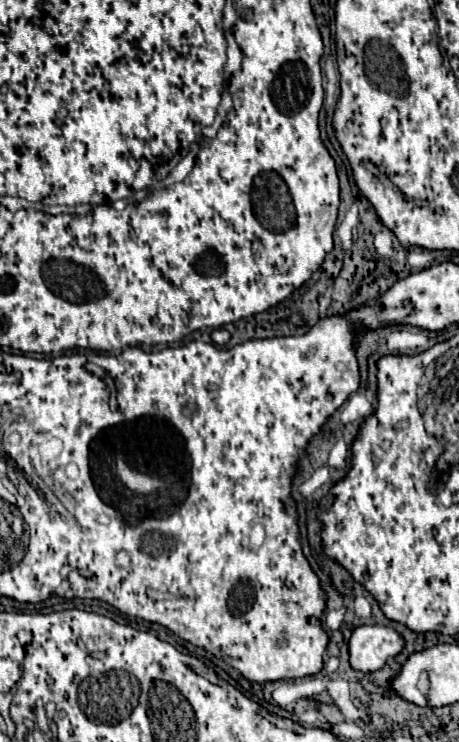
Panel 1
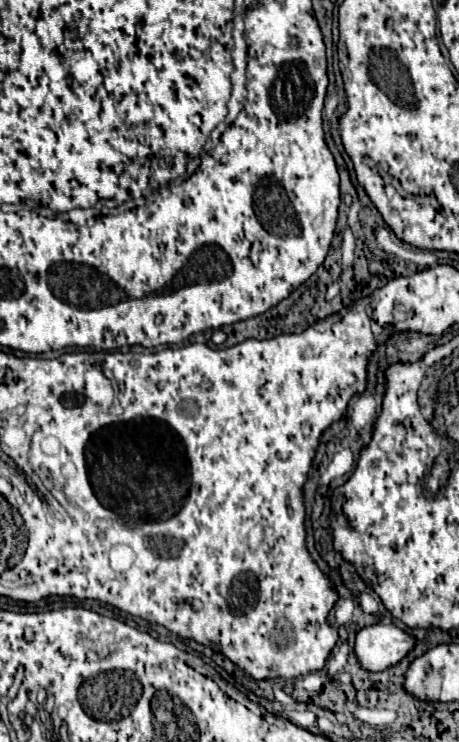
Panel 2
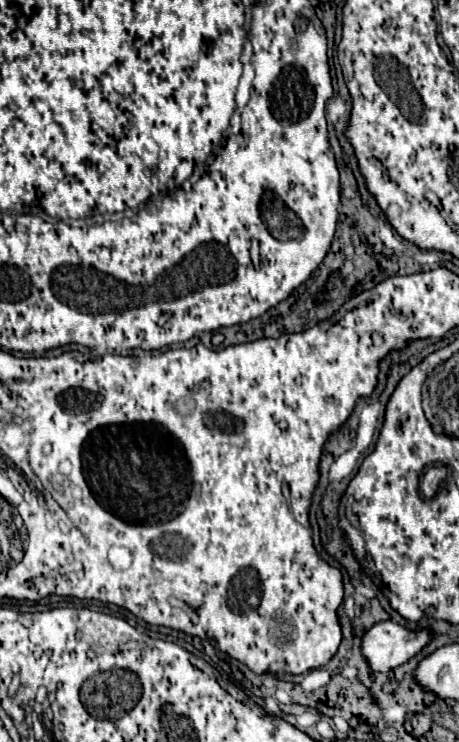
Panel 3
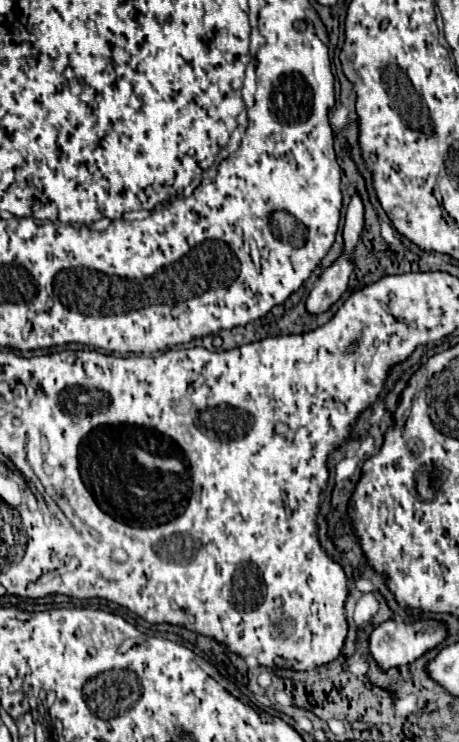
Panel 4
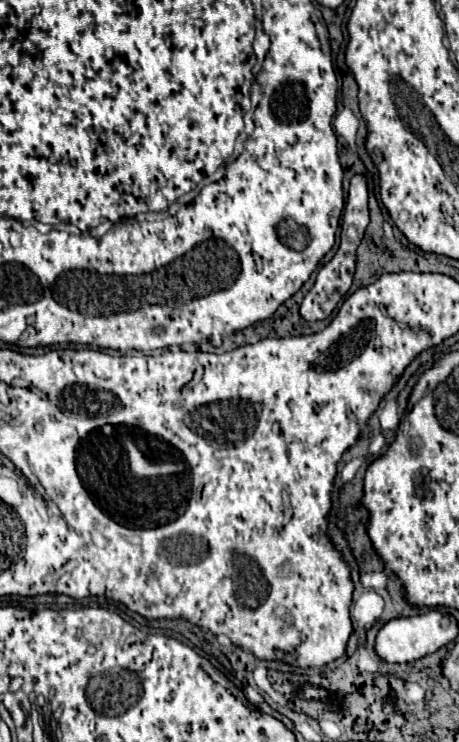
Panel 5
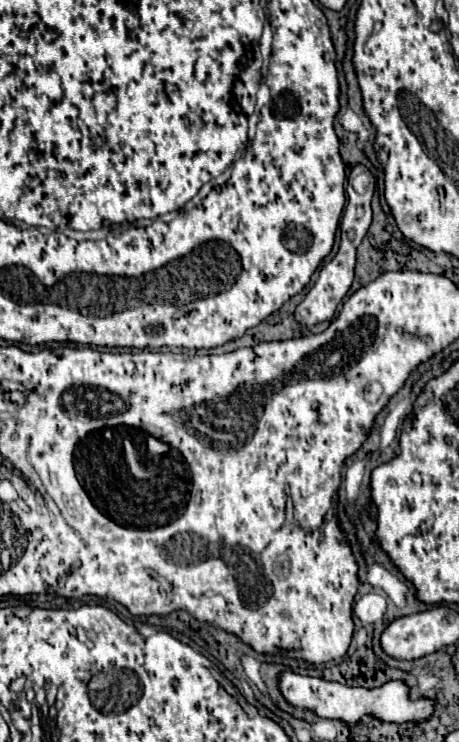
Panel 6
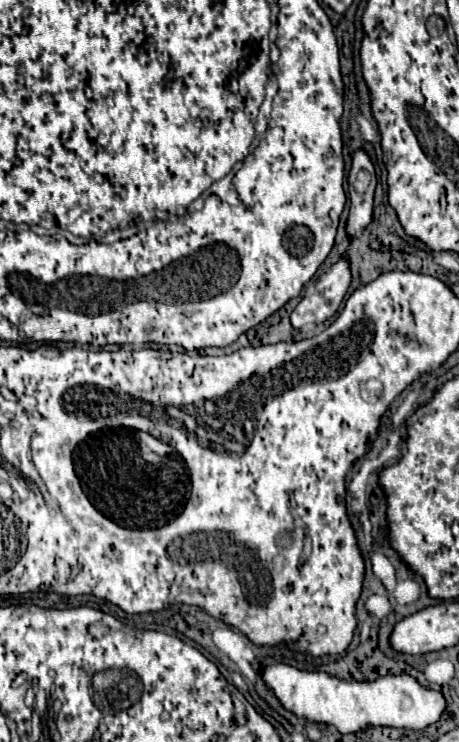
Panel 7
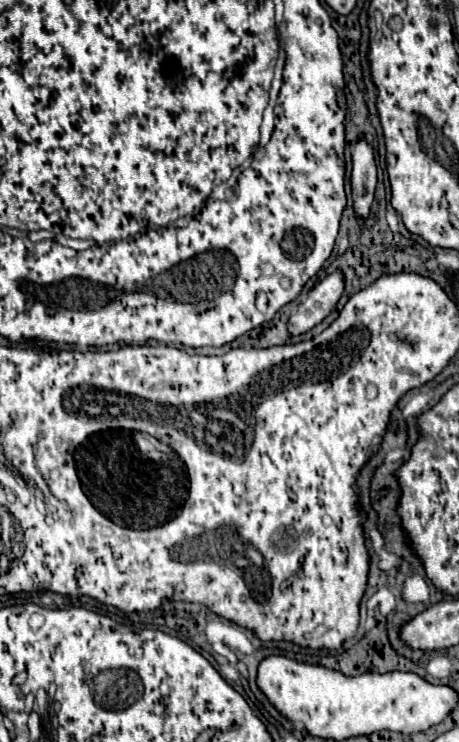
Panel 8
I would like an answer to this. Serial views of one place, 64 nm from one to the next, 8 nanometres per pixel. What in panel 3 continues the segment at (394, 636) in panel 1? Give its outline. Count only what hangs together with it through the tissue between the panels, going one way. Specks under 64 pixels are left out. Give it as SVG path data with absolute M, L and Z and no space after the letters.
M392 620L374 624L362 638L362 654L376 672L388 672L406 664L426 644L430 644L432 632L428 628L408 630Z

